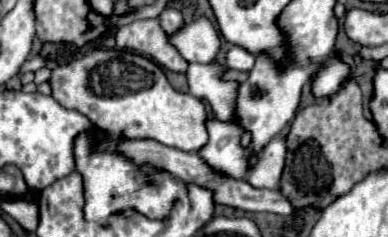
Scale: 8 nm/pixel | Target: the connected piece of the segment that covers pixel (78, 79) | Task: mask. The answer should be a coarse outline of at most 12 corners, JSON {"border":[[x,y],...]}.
{"border":[[96,49],[54,69],[52,97],[94,125],[180,151],[208,111],[160,65]]}

